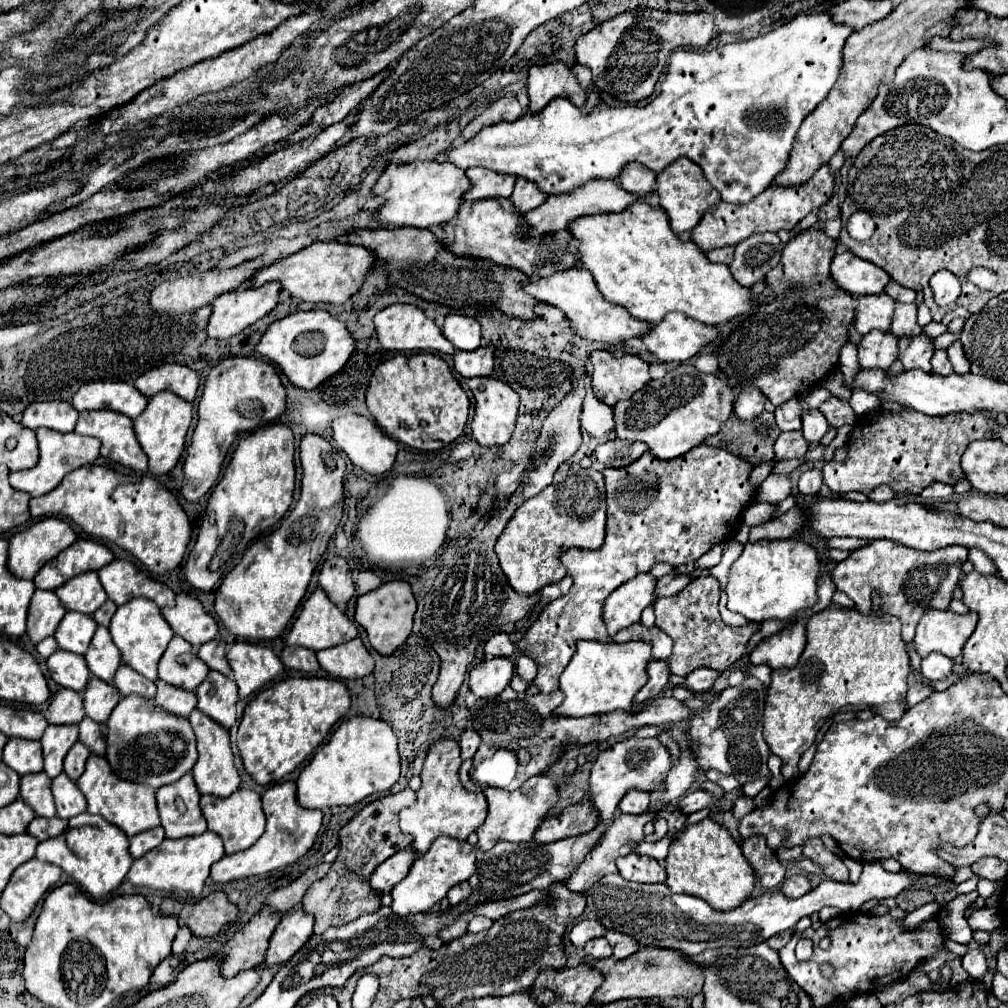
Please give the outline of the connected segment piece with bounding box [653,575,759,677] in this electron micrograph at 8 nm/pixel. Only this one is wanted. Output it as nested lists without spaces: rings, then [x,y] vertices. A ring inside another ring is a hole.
[[[713,575],[697,577],[685,587],[681,593],[673,597],[661,597],[653,605],[655,609],[655,625],[661,627],[673,639],[673,655],[669,657],[669,669],[675,675],[689,675],[699,667],[709,667],[717,671],[725,671],[733,661],[737,661],[749,637],[759,629],[759,623],[751,623],[747,627],[729,627],[719,617],[719,581]]]

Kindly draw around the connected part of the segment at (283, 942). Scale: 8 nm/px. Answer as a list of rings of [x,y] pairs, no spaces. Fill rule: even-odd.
[[[301,909],[285,913],[269,941],[265,965],[281,965],[289,961],[305,945],[311,933],[313,933],[311,915],[303,913]]]

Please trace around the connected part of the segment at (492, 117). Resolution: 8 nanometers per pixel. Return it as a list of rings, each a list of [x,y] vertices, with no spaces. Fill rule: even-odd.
[[[507,93],[501,99],[497,99],[495,103],[491,103],[479,117],[473,119],[463,129],[463,137],[471,139],[475,133],[479,133],[487,125],[495,125],[495,123],[501,123],[501,121],[515,121],[521,113],[523,113],[523,107],[519,105],[517,97],[513,93]]]

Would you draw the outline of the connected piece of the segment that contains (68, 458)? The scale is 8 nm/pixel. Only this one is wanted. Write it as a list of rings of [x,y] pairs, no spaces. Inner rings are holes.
[[[43,427],[37,429],[35,435],[39,441],[39,463],[33,469],[15,471],[9,475],[9,483],[13,485],[13,489],[25,491],[31,497],[41,497],[41,495],[53,491],[67,473],[71,473],[83,465],[91,465],[99,457],[101,443],[95,437],[83,437],[77,433],[59,433],[59,431],[49,431]]]

